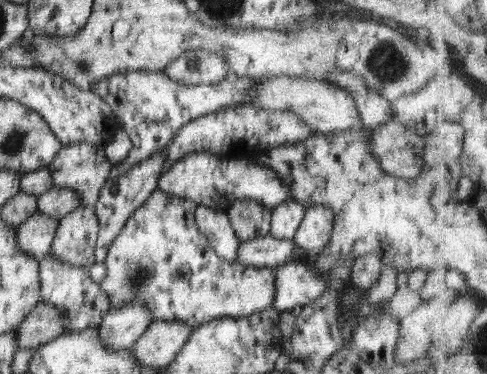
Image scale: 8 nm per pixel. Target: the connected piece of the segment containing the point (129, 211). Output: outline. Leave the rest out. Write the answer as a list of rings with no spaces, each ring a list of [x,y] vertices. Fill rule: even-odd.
[[[168,144],[162,145],[160,150],[154,151],[146,160],[140,161],[131,170],[121,174],[118,178],[108,178],[105,182],[96,203],[99,236],[95,246],[94,259],[98,264],[105,262],[110,245],[121,233],[129,218],[149,200],[149,196],[153,194],[153,191],[158,189],[158,181],[160,173],[162,173],[162,165],[165,163]]]

